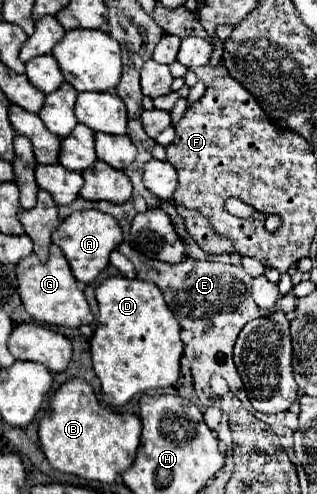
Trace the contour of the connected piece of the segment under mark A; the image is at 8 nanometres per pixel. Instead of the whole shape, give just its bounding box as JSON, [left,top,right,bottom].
[52,210,122,284]

